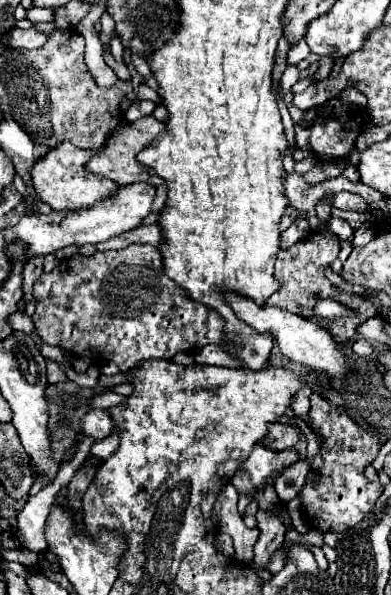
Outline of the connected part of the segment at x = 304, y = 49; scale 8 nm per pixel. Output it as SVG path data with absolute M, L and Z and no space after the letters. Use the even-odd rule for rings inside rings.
M301 39L295 47L291 47L289 49L289 57L287 57L287 65L297 65L297 63L301 63L307 55L309 55L311 51L309 51L309 47L307 47L307 43L305 43L305 39Z

